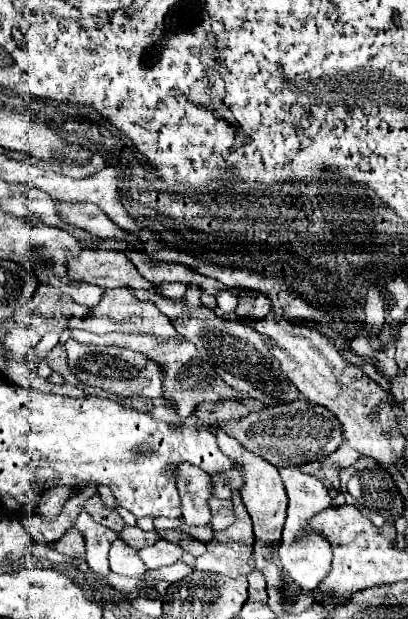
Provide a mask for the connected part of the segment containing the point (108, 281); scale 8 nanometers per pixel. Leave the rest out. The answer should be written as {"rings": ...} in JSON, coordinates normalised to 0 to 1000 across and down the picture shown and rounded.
{"rings":[[[206,401],[196,414],[167,417],[167,449],[245,459],[260,465],[284,462],[328,462],[328,465],[373,465],[377,459],[353,452],[333,430],[294,407],[279,404],[216,404]]]}

